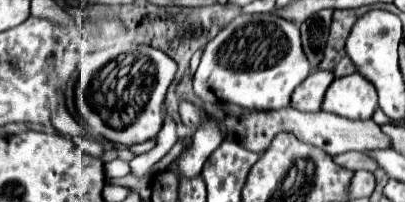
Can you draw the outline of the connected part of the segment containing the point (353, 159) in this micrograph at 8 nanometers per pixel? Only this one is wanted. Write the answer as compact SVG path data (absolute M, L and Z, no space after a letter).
M347 151L335 157L335 163L341 167L347 167L351 171L359 171L359 169L367 169L367 171L375 171L375 161L371 161L371 157L367 157L365 153L359 151Z

